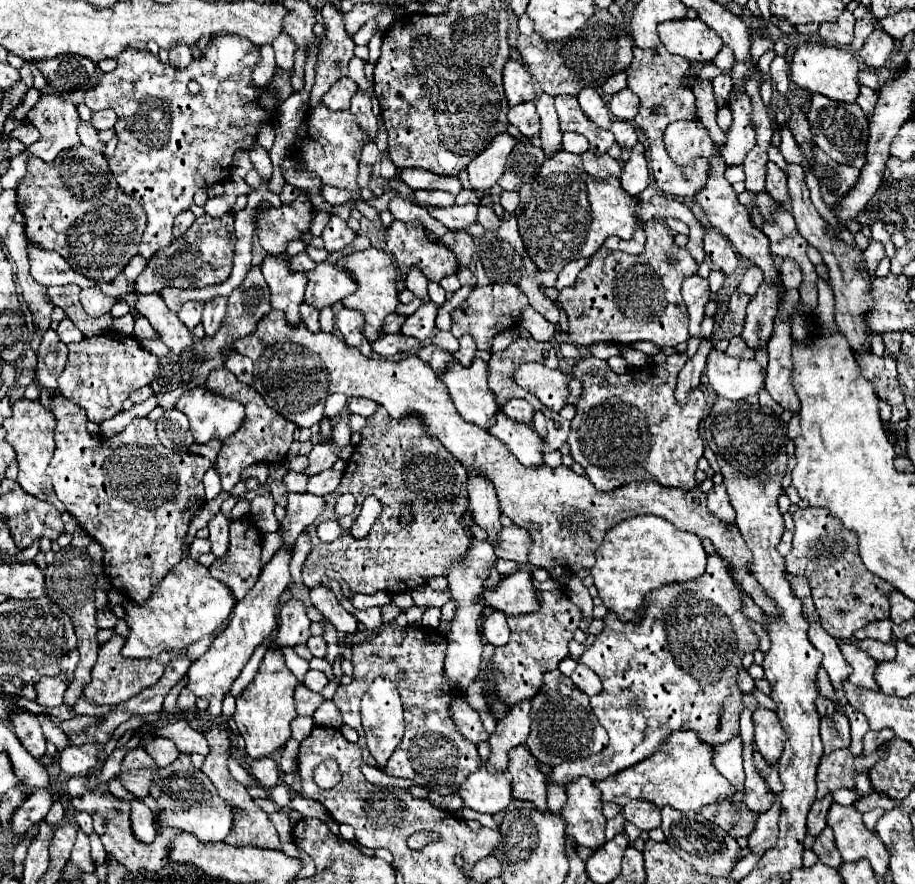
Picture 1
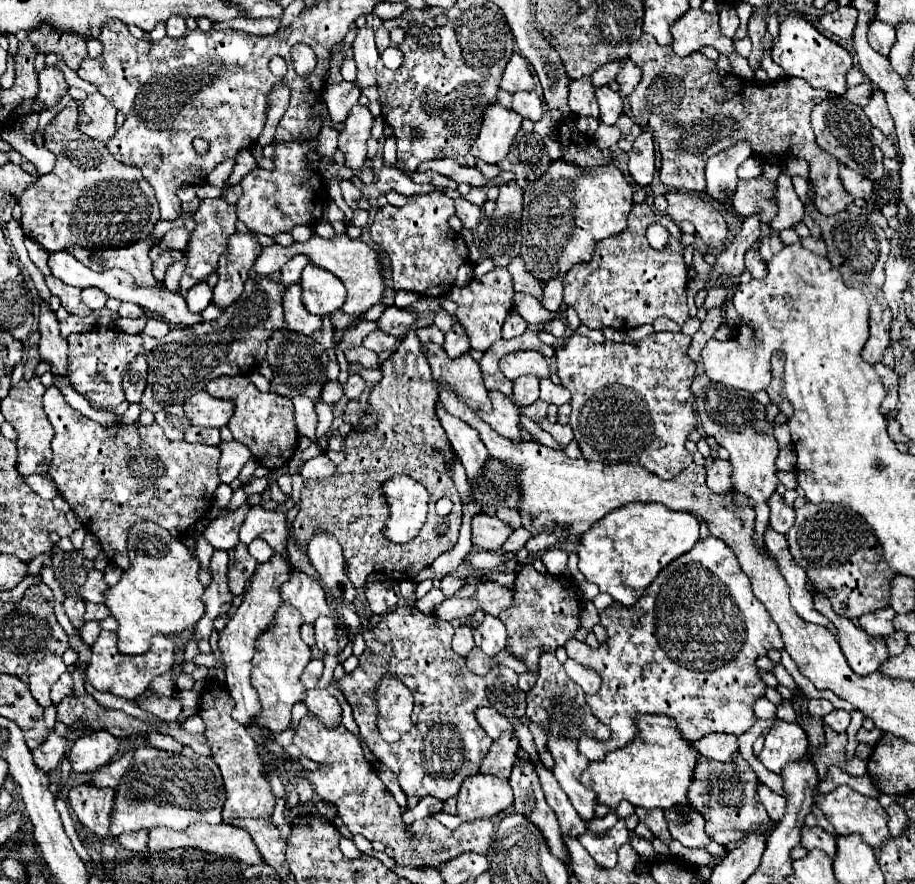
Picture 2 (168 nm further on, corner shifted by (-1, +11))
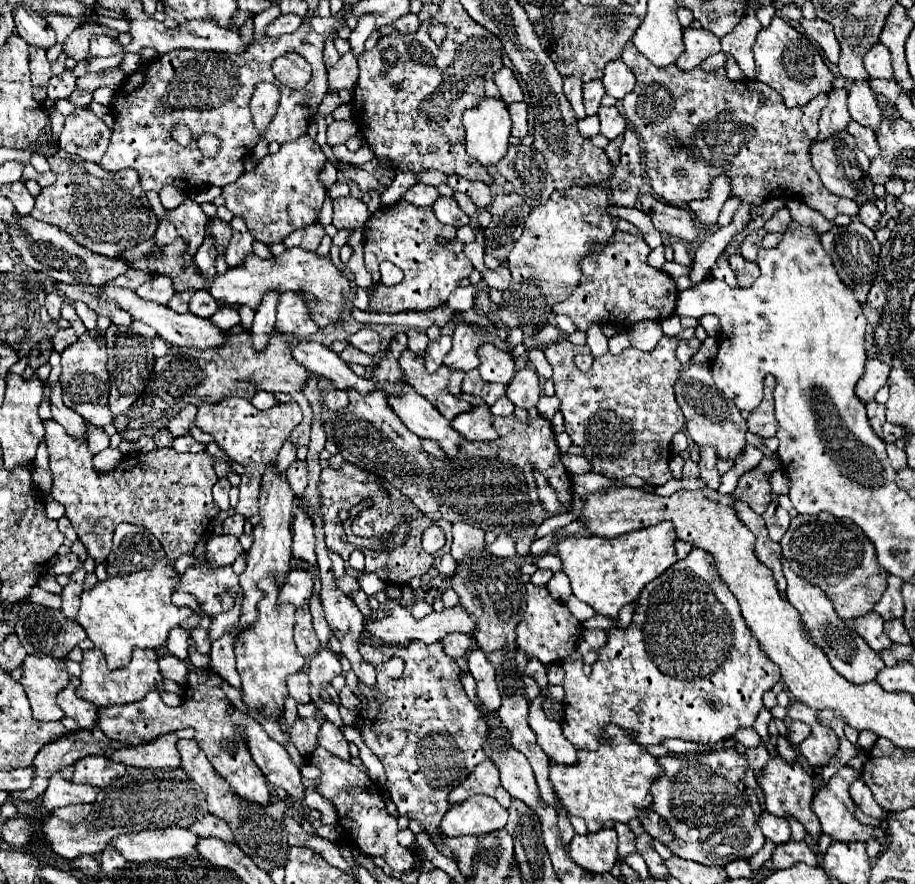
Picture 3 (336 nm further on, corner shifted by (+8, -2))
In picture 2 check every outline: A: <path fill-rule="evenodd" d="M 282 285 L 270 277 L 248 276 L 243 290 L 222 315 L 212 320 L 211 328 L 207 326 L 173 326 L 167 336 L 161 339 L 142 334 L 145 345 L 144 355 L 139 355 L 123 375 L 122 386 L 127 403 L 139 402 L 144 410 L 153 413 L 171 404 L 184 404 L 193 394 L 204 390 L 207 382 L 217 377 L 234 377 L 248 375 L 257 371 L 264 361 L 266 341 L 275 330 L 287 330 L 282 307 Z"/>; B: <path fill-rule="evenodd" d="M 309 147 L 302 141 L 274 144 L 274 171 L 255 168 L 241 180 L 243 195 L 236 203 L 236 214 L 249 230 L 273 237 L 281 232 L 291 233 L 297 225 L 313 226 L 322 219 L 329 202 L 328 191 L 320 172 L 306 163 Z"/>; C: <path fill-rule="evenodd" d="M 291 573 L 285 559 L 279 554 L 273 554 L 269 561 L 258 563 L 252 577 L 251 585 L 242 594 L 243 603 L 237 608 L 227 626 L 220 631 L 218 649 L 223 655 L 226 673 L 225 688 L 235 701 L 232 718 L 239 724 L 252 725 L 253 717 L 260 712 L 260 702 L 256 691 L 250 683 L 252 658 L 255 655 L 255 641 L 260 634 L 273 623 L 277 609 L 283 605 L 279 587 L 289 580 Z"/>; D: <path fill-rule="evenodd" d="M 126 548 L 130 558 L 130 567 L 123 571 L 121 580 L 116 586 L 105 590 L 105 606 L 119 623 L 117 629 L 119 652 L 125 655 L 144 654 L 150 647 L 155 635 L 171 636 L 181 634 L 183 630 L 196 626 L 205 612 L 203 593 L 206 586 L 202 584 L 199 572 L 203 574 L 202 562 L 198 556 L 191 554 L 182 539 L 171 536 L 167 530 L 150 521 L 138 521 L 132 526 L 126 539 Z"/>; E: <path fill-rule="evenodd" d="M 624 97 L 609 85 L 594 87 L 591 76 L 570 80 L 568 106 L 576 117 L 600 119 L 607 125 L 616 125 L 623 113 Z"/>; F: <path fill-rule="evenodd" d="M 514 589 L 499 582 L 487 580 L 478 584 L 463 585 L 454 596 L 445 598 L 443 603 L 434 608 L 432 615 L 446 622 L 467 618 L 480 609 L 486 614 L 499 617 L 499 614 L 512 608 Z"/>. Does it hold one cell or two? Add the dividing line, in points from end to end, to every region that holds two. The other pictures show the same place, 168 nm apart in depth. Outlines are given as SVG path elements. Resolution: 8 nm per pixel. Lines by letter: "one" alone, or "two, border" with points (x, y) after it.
A: two, border (144, 354), (147, 371), (145, 374), (145, 387), (142, 391), (140, 402)
B: one
C: one
D: one
E: two, border (594, 87), (593, 93), (600, 118)
F: one

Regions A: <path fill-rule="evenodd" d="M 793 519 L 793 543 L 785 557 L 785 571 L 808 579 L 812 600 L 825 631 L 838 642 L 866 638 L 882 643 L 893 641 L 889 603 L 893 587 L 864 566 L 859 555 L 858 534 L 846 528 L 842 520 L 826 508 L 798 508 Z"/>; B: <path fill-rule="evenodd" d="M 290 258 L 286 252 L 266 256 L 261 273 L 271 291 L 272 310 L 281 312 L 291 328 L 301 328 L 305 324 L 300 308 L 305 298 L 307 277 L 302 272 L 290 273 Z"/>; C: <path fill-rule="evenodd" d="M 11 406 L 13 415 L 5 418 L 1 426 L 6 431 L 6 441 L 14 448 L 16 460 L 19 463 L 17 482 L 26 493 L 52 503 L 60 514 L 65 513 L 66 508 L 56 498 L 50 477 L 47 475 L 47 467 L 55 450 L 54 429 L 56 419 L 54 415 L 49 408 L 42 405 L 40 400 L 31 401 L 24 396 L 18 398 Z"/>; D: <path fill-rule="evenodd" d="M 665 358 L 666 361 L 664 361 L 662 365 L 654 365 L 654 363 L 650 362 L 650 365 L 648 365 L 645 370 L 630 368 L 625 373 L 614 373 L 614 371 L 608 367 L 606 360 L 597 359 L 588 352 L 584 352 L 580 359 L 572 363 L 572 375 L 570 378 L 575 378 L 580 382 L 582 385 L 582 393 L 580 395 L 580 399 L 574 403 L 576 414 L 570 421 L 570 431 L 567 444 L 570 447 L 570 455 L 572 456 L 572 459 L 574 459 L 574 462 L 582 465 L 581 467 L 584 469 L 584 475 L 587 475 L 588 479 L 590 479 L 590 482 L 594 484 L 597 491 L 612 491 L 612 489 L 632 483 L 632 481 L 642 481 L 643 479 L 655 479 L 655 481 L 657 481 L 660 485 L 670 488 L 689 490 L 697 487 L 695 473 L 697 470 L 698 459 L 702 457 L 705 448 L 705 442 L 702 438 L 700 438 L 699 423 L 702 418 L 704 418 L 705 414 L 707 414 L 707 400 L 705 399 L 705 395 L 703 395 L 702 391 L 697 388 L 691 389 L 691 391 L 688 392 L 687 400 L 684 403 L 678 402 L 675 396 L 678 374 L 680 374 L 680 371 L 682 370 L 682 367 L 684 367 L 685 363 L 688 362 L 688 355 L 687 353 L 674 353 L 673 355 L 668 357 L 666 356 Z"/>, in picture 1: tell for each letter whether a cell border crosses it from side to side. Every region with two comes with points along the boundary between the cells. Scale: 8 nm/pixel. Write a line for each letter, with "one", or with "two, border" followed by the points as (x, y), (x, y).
A: two, border (889, 618), (870, 621), (859, 628), (852, 635), (853, 638)
B: one
C: one
D: one

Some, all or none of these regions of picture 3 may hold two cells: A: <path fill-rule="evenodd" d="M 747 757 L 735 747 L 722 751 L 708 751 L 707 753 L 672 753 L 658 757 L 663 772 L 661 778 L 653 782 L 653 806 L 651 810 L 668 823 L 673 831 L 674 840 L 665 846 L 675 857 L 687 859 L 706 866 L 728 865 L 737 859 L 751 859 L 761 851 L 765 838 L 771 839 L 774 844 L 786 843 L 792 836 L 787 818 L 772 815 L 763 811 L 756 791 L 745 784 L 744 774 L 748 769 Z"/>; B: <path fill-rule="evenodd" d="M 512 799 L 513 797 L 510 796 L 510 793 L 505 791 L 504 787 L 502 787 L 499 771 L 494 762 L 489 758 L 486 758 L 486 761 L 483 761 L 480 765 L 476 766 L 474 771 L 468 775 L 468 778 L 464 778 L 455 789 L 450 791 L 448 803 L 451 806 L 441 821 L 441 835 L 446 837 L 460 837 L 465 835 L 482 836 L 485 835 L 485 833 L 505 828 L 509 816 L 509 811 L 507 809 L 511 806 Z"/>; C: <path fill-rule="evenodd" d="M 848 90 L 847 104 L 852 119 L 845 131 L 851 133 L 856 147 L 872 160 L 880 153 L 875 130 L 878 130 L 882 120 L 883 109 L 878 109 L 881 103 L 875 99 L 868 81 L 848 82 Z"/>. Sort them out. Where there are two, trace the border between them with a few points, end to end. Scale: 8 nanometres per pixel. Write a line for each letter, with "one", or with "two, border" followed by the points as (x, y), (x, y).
A: two, border (763, 811), (758, 817), (758, 826), (765, 837)
B: two, border (451, 806), (463, 802), (474, 794), (487, 794), (506, 810)
C: two, border (852, 119), (863, 125), (874, 130)

